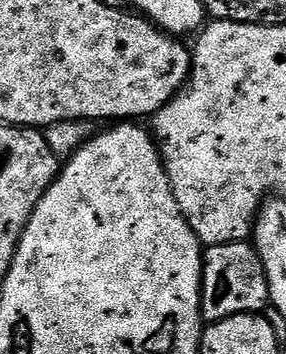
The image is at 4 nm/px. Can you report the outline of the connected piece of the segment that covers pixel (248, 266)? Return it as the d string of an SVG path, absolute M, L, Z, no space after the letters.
M252 243L211 244L204 249L201 265L201 318L212 322L235 314L261 314L270 307L269 283Z

